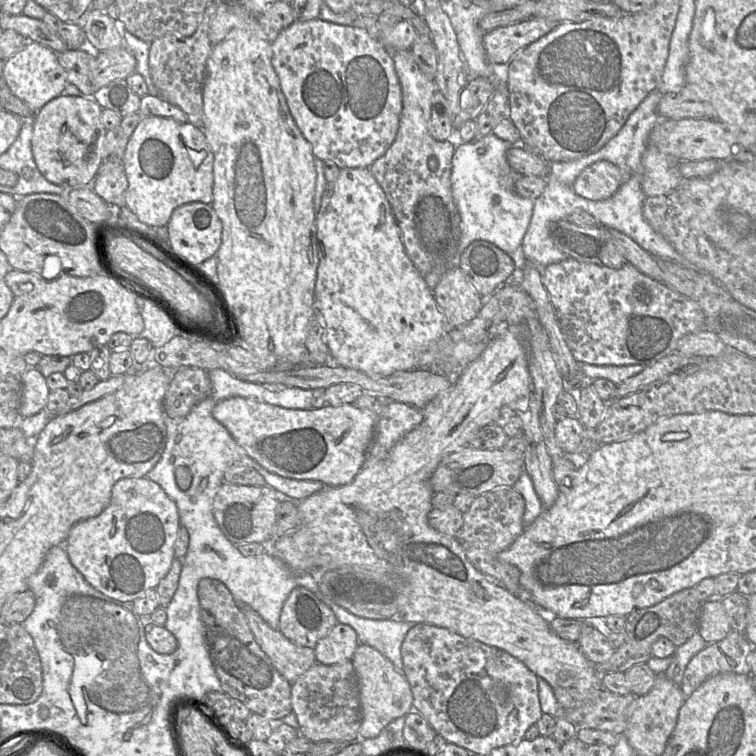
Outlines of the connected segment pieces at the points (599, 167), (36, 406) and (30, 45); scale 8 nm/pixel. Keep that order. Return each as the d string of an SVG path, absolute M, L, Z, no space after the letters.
M599 161L579 174L573 183L573 190L584 199L601 201L613 196L624 180L624 173L616 165Z
M28 367L23 375L20 417L29 417L45 409L49 393L46 378L35 367Z
M28 42L23 49L5 60L2 74L12 94L24 101L35 114L50 100L61 96L69 83L57 53L37 42Z

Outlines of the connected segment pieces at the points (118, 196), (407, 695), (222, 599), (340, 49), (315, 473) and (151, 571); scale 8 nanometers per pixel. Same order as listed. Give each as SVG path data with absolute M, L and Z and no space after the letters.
M103 163L92 182L92 189L106 203L125 205L124 194L128 179L123 163Z
M359 644L352 656L351 663L359 681L362 709L359 739L374 738L378 736L391 721L399 717L405 717L413 709L412 691L403 671L397 671L392 662L370 646Z
M203 578L197 590L205 642L222 691L232 700L241 701L252 713L277 720L292 712L292 684L275 669L256 642L241 605L219 580Z
M317 18L307 21L295 21L280 32L271 46L271 63L278 76L290 113L304 138L311 144L312 152L317 159L324 162L331 161L340 169L369 168L378 158L386 153L397 135L403 102L401 85L394 67L392 52L378 38L361 27L338 25Z
M243 397L221 400L214 406L212 415L246 454L267 471L288 479L318 481L325 487L347 485L355 478L367 459L378 418L361 411L354 404L300 410L282 408Z
M147 477L122 478L112 487L109 505L96 517L77 522L65 540L64 548L72 565L85 580L102 594L120 601L133 602L147 590L155 589L175 559L174 545L181 527L175 502Z

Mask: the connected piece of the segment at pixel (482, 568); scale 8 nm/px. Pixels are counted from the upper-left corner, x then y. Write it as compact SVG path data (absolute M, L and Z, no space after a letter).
M513 487L499 488L479 495L473 499L468 510L462 514L463 524L457 535L457 540L474 568L510 594L533 606L536 612L550 624L550 621L557 616L542 607L534 606L530 593L520 585L518 568L499 558L499 554L509 548L524 531L524 511L525 501Z

